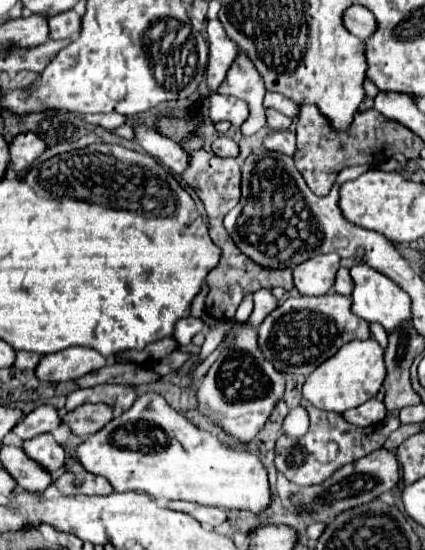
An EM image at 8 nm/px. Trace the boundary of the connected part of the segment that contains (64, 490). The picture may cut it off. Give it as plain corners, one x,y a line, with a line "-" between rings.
88,471
80,473
62,473
58,475
52,485
62,495
110,495
114,489
110,487
108,479
102,479
98,475
90,475

